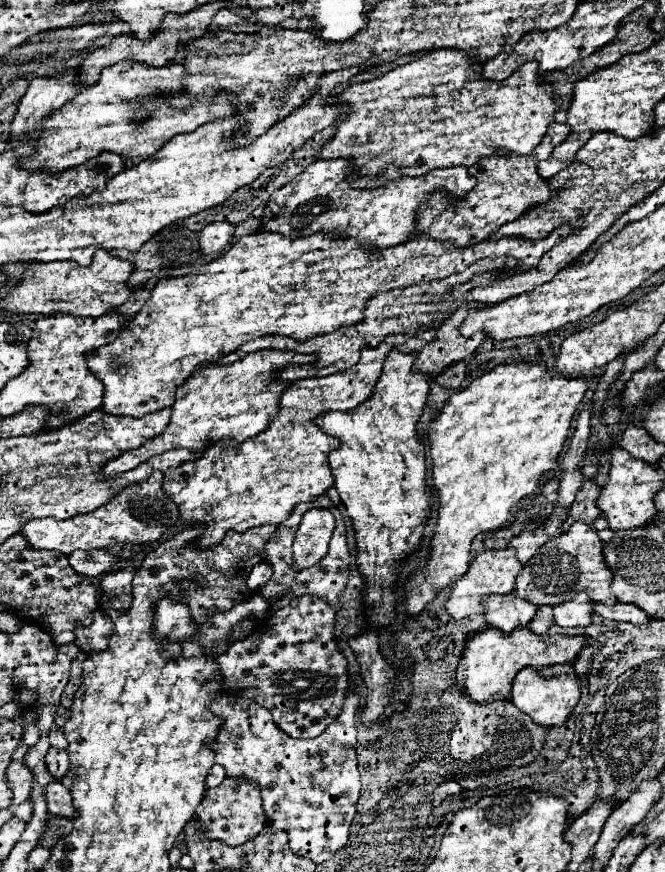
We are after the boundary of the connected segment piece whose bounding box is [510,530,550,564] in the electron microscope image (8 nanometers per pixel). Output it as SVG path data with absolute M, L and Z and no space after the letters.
M522 532L520 536L516 536L512 542L510 542L510 548L516 550L516 556L522 564L526 564L534 554L536 550L548 540L550 536L544 534L544 532Z

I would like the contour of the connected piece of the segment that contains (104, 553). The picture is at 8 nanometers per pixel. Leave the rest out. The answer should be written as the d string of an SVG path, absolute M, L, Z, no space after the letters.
M94 550L94 552L72 552L68 556L70 566L78 572L84 574L88 578L98 578L106 572L110 572L110 568L116 568L116 564L120 562L118 556L110 554L108 550Z

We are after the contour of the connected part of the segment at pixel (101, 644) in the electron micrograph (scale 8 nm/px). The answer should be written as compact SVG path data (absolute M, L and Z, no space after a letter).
M96 610L94 622L90 626L78 624L74 628L74 634L76 634L76 644L84 652L102 652L108 646L108 640L112 634L112 622L102 610Z

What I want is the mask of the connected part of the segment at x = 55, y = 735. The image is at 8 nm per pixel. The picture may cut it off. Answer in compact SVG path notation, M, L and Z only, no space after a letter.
M52 726L50 728L50 734L48 734L48 738L50 738L50 746L54 746L54 748L60 748L60 750L66 750L66 744L68 744L68 740L64 738L64 730L60 728L60 726Z

